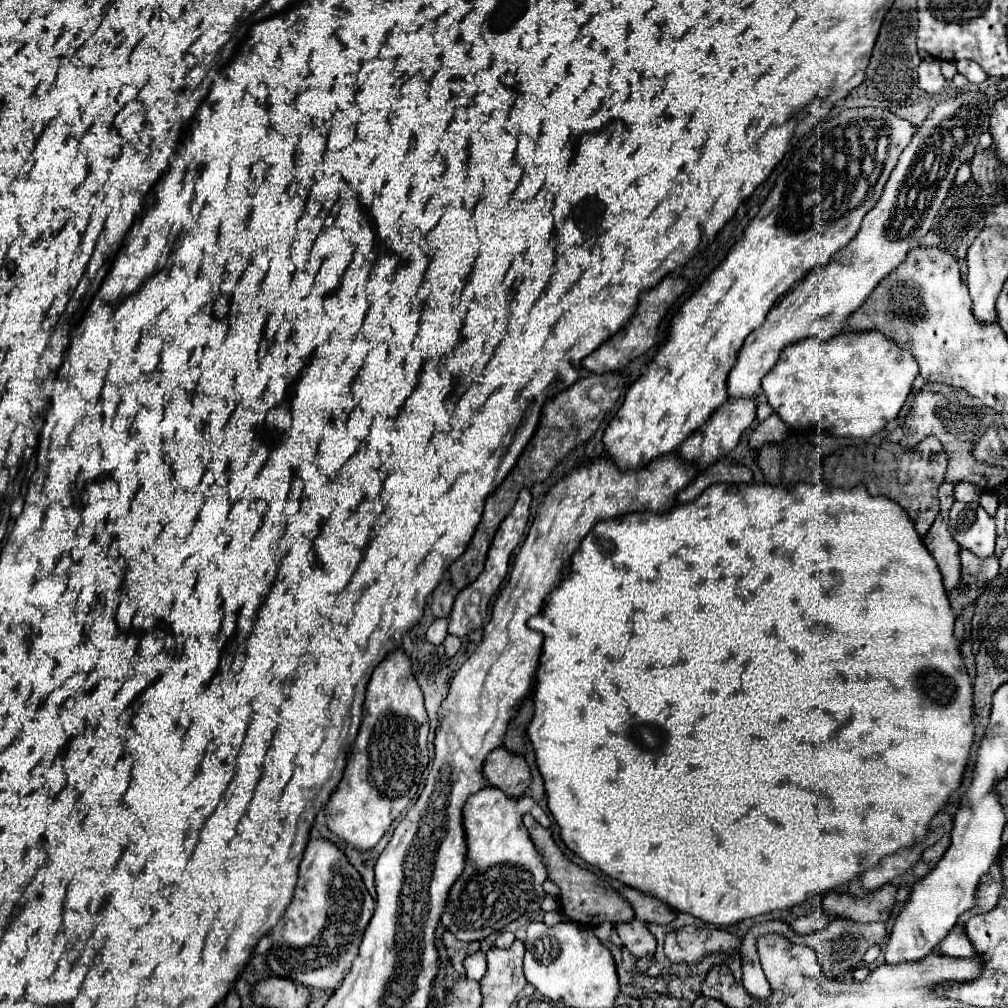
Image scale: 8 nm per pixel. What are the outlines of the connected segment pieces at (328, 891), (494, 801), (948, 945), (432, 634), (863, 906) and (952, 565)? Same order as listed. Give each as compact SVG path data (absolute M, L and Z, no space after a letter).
M311 839L299 865L299 881L291 905L269 931L273 945L265 953L265 961L271 973L307 989L337 989L357 957L373 911L375 901L345 853L333 841Z
M481 789L471 795L463 811L463 829L467 841L467 859L461 877L453 883L441 925L459 941L481 941L491 933L505 929L511 921L527 911L539 911L545 891L541 883L547 879L545 865L533 849L533 841L523 829L521 815L529 813L537 823L551 823L547 813L529 797L519 801L503 797L499 789Z
M963 925L951 929L951 933L939 943L939 951L949 957L975 957L975 949L963 931Z
M447 619L433 621L433 625L427 629L427 641L437 647L439 643L445 641L445 637L447 637Z
M883 885L879 891L867 893L863 899L829 893L823 897L823 909L829 915L837 915L857 923L871 923L871 921L885 923L891 915L895 893L897 893L895 885Z
M943 483L939 487L939 501L941 501L941 511L935 519L935 523L931 525L931 529L927 531L927 535L923 537L925 547L929 549L929 553L933 555L933 559L937 561L941 573L943 573L943 585L947 591L955 589L961 581L961 561L959 561L959 545L955 545L949 529L947 529L947 517L949 517L949 509L953 505L953 485L951 483Z

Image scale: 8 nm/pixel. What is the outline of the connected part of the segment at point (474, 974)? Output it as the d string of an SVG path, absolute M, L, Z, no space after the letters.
M477 951L473 955L469 955L465 961L463 961L463 967L465 967L465 975L469 979L475 979L475 981L481 981L485 971L487 971L487 963L485 963L485 953L483 951Z

